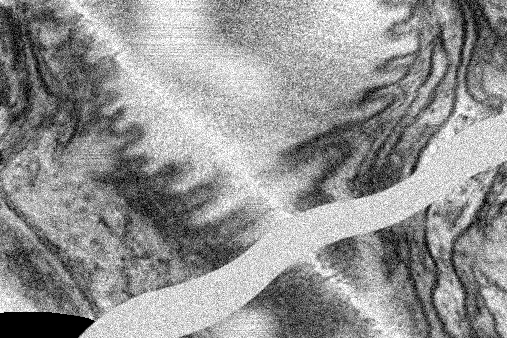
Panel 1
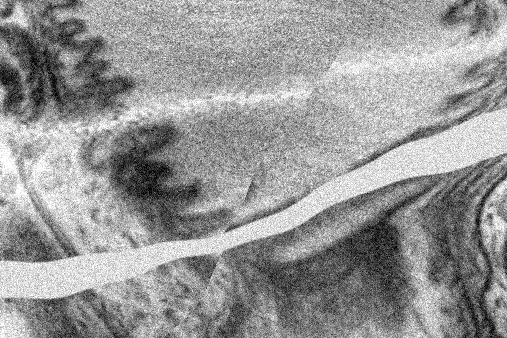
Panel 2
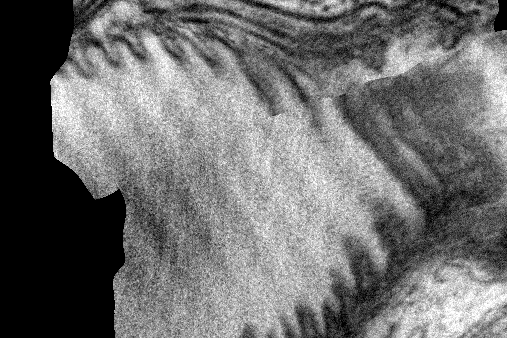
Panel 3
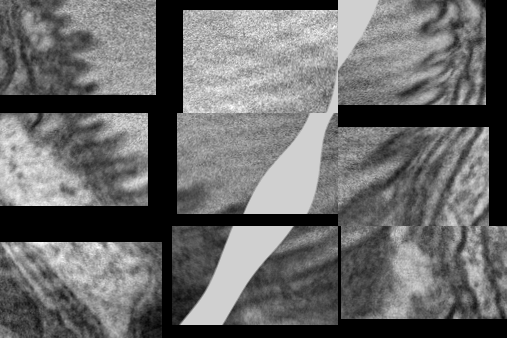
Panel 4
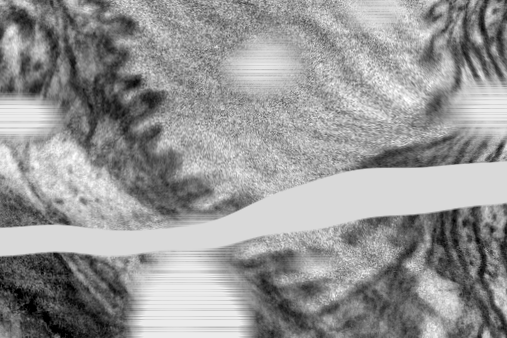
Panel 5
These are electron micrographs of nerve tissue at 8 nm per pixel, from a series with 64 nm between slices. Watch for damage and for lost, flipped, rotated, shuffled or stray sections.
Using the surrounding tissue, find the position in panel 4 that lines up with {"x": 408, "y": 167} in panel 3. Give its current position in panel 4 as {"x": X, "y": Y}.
{"x": 302, "y": 232}

